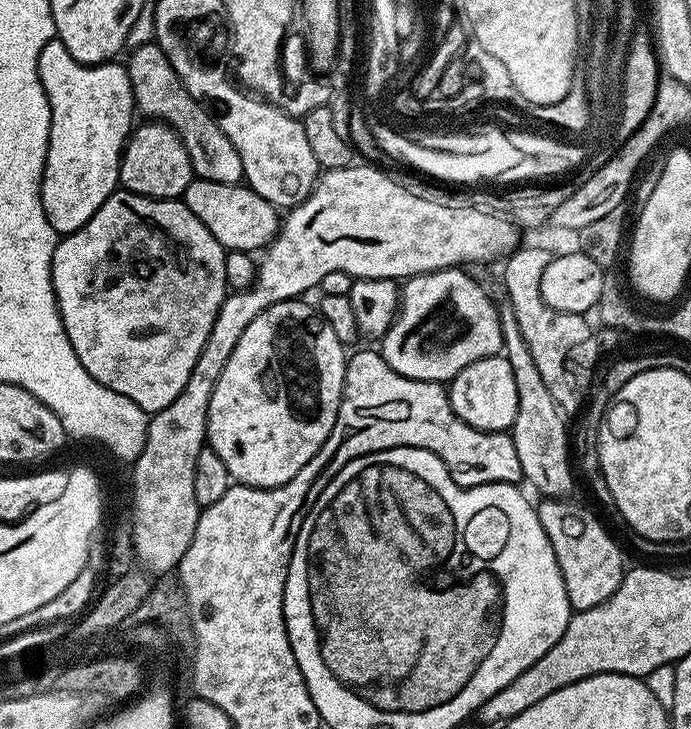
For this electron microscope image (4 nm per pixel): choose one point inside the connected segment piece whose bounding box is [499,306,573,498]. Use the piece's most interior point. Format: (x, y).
(539, 434)

